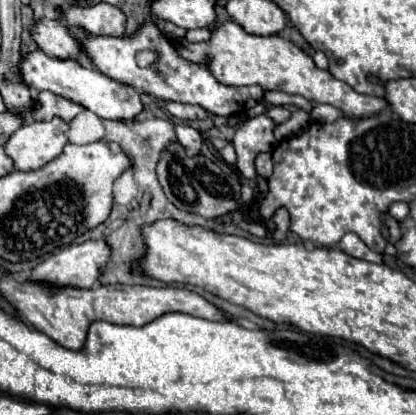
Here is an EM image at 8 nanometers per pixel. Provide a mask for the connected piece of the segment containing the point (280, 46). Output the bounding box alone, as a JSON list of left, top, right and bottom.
[172,20,386,118]

